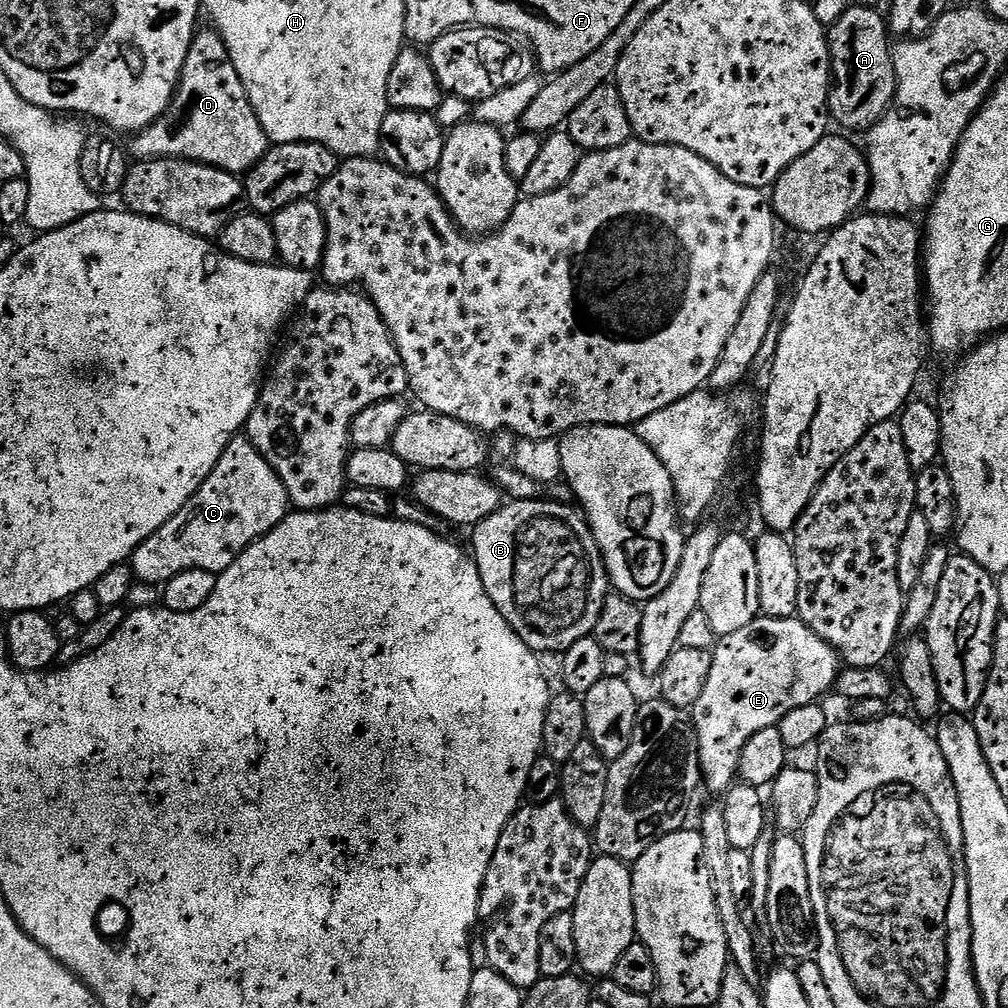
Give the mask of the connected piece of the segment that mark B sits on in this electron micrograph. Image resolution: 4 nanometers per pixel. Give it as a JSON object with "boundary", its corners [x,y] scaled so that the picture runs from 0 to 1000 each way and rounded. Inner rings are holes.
{"boundary":[[[533,494],[528,496],[508,496],[501,499],[490,510],[486,510],[486,514],[477,516],[471,521],[468,532],[468,544],[472,547],[470,551],[470,562],[476,566],[476,577],[479,586],[483,587],[485,595],[490,597],[494,610],[500,614],[501,619],[507,621],[509,627],[516,630],[516,635],[522,637],[522,641],[529,648],[536,647],[553,647],[559,649],[563,646],[565,641],[569,641],[569,637],[573,637],[577,633],[587,631],[591,625],[591,618],[599,604],[599,597],[605,590],[605,576],[602,567],[599,566],[599,554],[595,547],[595,543],[591,541],[591,534],[587,530],[586,524],[583,523],[582,515],[574,507],[571,508],[560,498],[553,498],[551,495]]]}

